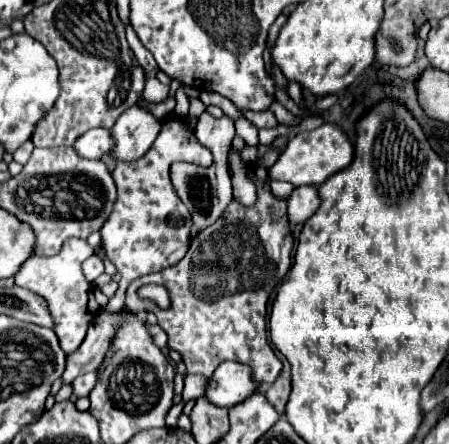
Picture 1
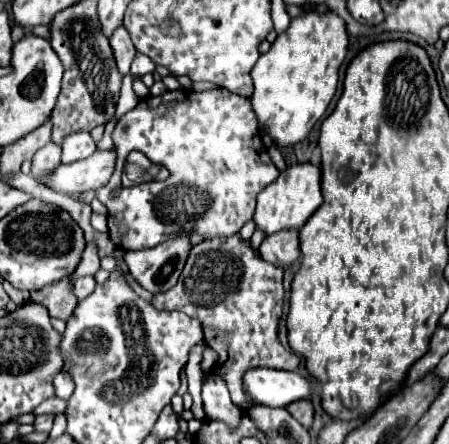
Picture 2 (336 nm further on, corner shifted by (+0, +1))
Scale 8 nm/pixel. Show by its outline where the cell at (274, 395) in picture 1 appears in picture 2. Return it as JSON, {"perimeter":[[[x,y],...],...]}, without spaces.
{"perimeter":[[[298,400],[296,404],[292,404],[292,406],[288,406],[286,408],[300,424],[304,424],[306,428],[310,428],[312,426],[312,418],[314,418],[314,408],[312,408],[312,404],[310,404],[310,400]]]}

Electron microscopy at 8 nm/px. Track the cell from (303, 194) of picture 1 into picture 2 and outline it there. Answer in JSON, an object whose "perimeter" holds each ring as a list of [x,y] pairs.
{"perimeter":[[[280,232],[276,236],[264,238],[260,246],[260,256],[286,270],[300,258],[300,244],[298,244],[298,232]]]}

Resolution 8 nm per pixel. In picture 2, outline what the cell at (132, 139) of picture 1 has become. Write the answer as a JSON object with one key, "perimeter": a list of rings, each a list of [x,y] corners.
{"perimeter":[[[96,150],[86,160],[74,164],[60,164],[52,172],[36,180],[58,194],[66,194],[66,196],[84,194],[108,184],[114,172],[114,162],[116,162],[114,150],[104,150],[104,152]]]}

